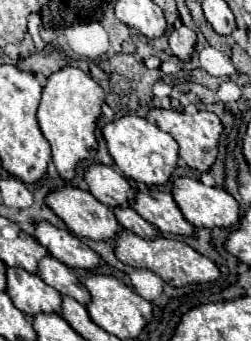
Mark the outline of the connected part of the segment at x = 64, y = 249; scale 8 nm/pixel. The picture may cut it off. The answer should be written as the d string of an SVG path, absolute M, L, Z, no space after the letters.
M35 221L33 237L49 251L51 257L63 261L69 267L95 269L99 265L99 255L95 251L91 251L67 229L59 229L49 221Z

